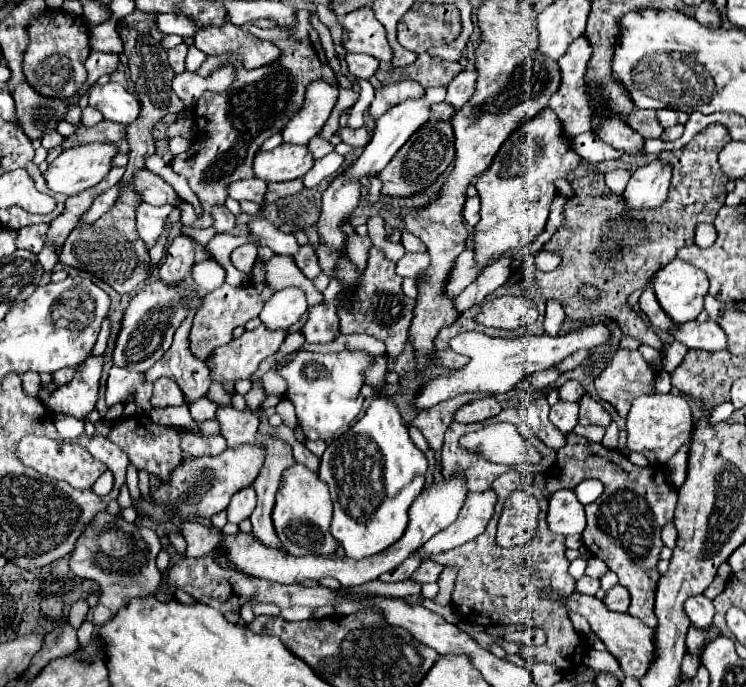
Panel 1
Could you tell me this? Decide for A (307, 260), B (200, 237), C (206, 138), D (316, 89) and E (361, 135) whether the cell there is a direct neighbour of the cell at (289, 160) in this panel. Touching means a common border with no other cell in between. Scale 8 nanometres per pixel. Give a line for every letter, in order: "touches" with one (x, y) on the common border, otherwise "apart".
A: apart
B: apart
C: touches (252, 163)
D: touches (295, 143)
E: apart

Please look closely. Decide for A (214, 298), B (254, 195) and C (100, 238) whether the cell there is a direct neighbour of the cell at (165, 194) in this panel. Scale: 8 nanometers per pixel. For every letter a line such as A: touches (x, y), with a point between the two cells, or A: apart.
A: apart
B: apart
C: touches (135, 191)

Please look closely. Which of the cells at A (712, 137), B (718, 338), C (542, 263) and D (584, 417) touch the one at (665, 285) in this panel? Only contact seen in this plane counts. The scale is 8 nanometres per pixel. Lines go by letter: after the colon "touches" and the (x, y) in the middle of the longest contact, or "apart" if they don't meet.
A: touches (664, 265)
B: touches (685, 321)
C: apart
D: apart

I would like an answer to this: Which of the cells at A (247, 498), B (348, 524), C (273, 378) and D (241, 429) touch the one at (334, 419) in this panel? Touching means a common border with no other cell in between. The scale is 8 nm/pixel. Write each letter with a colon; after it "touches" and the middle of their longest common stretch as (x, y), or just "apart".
A: apart
B: touches (345, 427)
C: touches (284, 378)
D: apart

